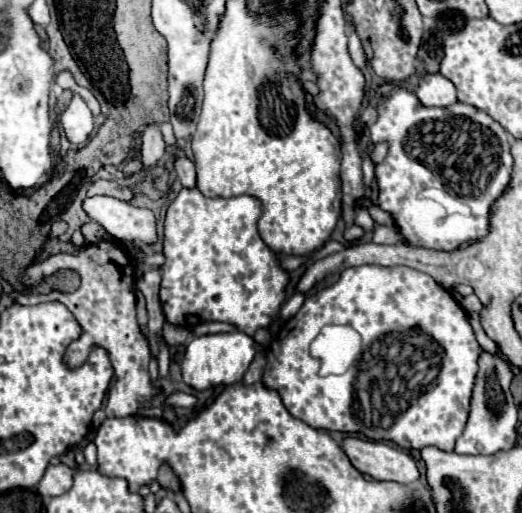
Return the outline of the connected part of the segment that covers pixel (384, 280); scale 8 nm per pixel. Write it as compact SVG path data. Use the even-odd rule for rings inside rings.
M358 266L346 268L336 284L308 296L298 314L280 330L266 354L264 384L278 390L286 410L308 426L362 434L376 442L390 440L402 448L420 450L424 446L436 446L452 452L468 420L480 346L466 310L426 272L406 266ZM314 358L320 362L318 372L314 370Z

